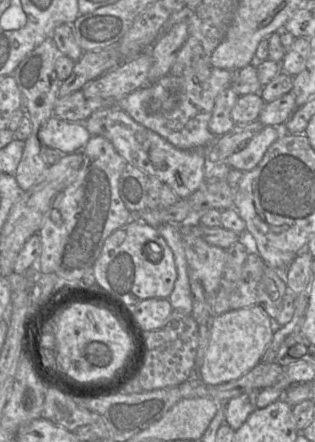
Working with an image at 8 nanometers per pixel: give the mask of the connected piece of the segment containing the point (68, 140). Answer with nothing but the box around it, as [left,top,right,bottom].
[39,116,92,154]

